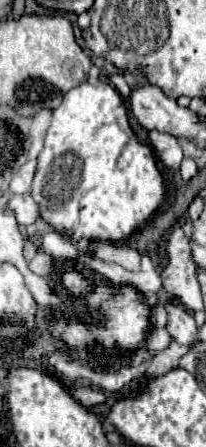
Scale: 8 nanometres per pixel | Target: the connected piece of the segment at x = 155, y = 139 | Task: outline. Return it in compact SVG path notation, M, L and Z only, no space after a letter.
M151 130L149 132L149 140L157 152L157 156L161 158L161 162L173 172L175 176L175 182L181 184L181 178L179 178L179 164L183 160L183 152L181 152L181 146L177 142L177 138L169 136L169 134L161 134L157 130Z

